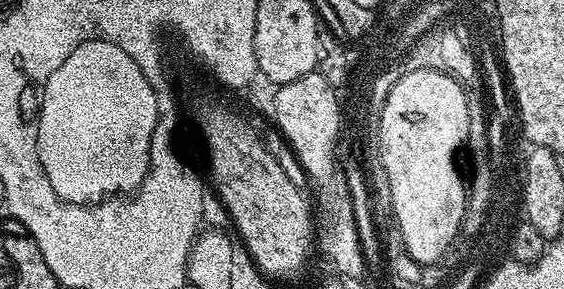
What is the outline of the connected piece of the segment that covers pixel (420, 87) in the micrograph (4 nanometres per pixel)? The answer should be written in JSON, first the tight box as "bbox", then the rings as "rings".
{"bbox":[380,67,470,262],"rings":[[[432,67],[414,70],[406,74],[390,90],[385,105],[382,106],[380,120],[380,164],[384,167],[384,176],[388,179],[386,191],[395,196],[396,211],[400,223],[404,225],[404,234],[408,239],[410,255],[416,256],[416,262],[433,260],[443,252],[444,245],[451,240],[452,233],[459,223],[463,193],[466,180],[460,177],[456,169],[456,151],[465,147],[470,131],[470,109],[467,96],[459,81],[446,73],[436,72]]]}

